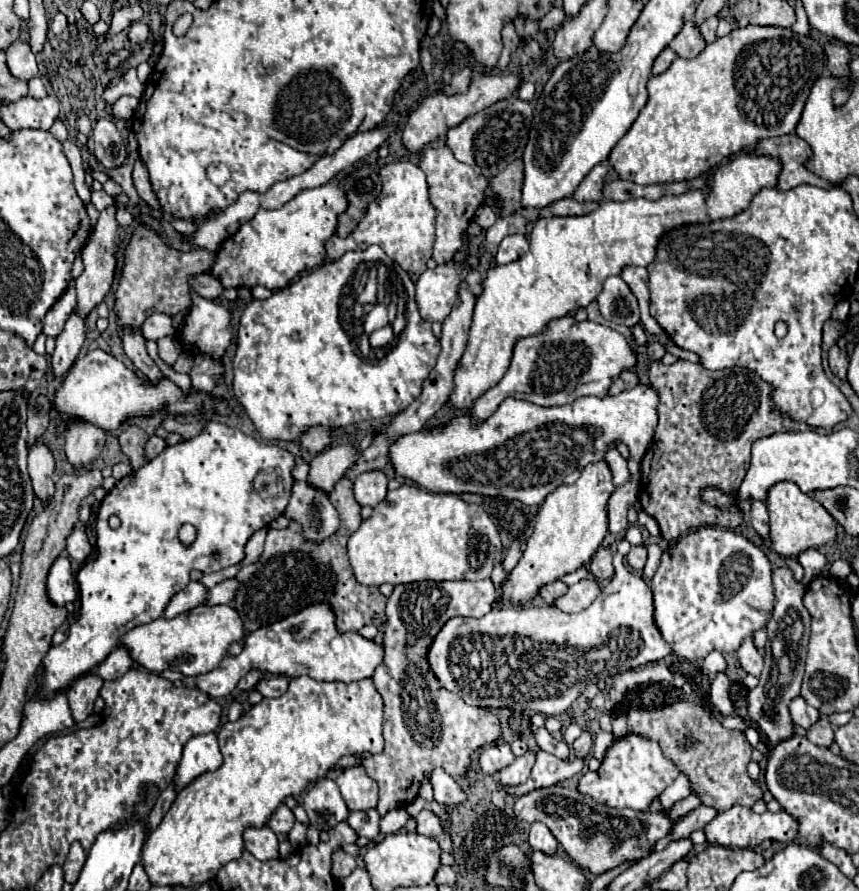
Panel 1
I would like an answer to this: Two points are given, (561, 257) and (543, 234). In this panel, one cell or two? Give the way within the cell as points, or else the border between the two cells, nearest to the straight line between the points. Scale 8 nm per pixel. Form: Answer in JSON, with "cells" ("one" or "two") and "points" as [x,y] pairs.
{"cells":"one","points":[[545,240]]}

